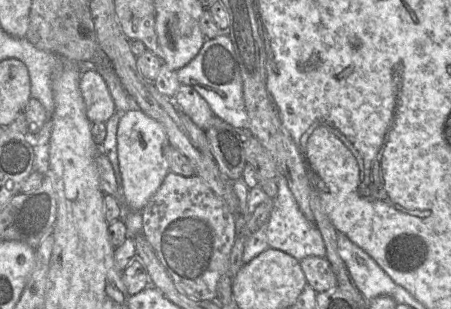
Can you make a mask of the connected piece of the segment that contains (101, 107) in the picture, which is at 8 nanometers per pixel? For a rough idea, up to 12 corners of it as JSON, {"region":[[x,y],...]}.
{"region":[[96,67],[81,70],[86,114],[106,123],[117,111]]}

